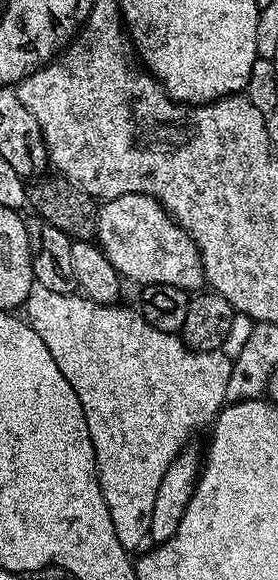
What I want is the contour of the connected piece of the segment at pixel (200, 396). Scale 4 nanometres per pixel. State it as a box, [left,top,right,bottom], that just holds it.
[24,283,234,550]

